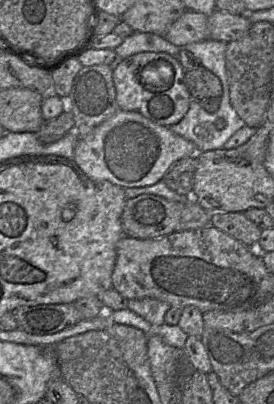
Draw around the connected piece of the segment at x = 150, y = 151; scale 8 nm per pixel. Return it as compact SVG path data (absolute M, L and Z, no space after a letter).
M118 110L110 118L79 138L73 159L95 182L108 181L122 188L152 186L163 179L178 160L197 155L196 145L137 112Z

